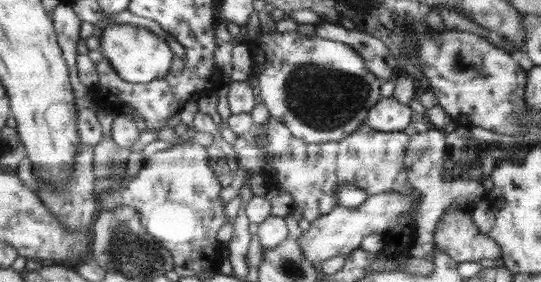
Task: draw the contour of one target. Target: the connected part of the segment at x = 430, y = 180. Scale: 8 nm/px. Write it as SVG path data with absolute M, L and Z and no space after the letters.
M430 128L426 132L417 132L410 136L406 156L403 161L404 171L406 172L410 185L420 192L421 203L415 219L417 224L416 237L414 244L410 249L412 257L428 258L434 251L433 233L441 218L441 215L452 205L457 202L462 207L470 208L478 205L482 198L487 194L482 182L476 180L445 180L445 172L449 171L447 161L447 144L446 133L440 128Z

